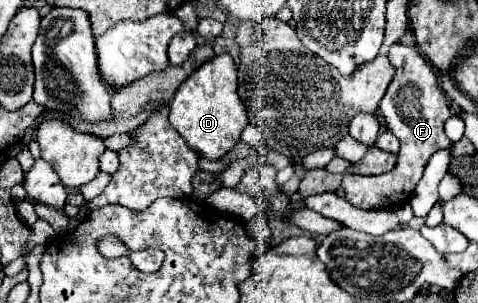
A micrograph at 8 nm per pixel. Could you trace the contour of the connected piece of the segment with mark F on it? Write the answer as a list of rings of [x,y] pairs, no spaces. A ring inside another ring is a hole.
[[[394,43],[390,49],[390,63],[394,65],[396,75],[380,101],[380,109],[388,131],[400,139],[398,163],[392,171],[378,177],[346,175],[342,179],[344,197],[358,209],[388,209],[390,205],[406,203],[420,183],[428,159],[438,149],[450,147],[450,139],[444,135],[444,123],[450,117],[450,109],[438,83],[438,71],[418,53],[416,47],[404,43]]]

